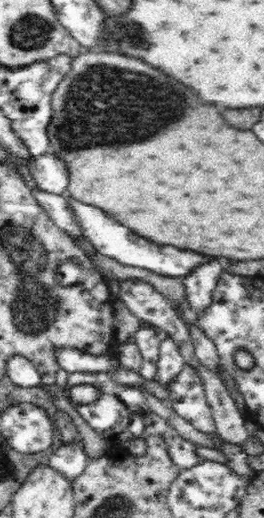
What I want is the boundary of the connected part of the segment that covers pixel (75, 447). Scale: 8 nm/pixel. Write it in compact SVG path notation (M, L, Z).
M74 438L70 443L63 443L52 453L50 465L64 473L68 479L76 479L91 463L90 456L84 452L82 438Z

